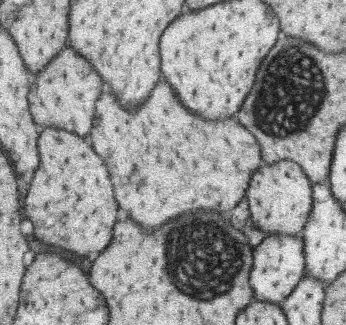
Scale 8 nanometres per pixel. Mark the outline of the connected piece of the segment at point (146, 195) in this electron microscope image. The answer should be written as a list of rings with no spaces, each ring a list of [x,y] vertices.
[[[158,82],[148,102],[138,110],[140,112],[130,114],[116,102],[114,94],[102,92],[100,100],[96,102],[98,116],[94,118],[90,134],[94,150],[102,156],[104,164],[110,170],[118,206],[126,210],[132,220],[136,220],[146,230],[154,230],[188,212],[232,210],[242,200],[252,175],[264,163],[256,138],[246,128],[242,128],[232,118],[206,122],[198,116],[192,116],[192,112],[178,102],[174,90],[166,82]]]

